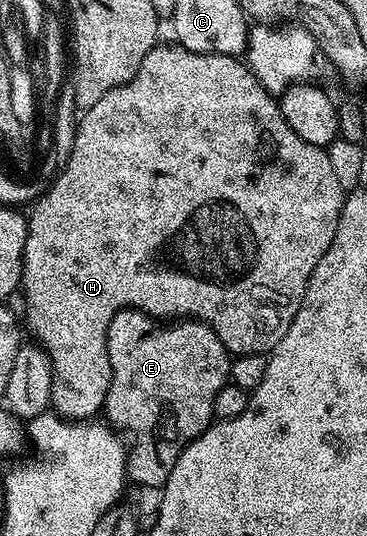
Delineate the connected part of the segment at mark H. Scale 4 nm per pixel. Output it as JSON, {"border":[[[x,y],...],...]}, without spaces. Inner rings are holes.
{"border":[[[170,42],[170,44],[158,43],[157,47],[149,51],[147,58],[143,58],[143,62],[139,62],[139,70],[135,70],[135,74],[130,80],[123,86],[115,86],[115,90],[107,90],[107,94],[103,94],[103,98],[99,98],[99,102],[95,102],[95,106],[86,108],[80,113],[75,125],[70,154],[55,177],[57,177],[57,181],[46,190],[45,196],[38,195],[36,197],[35,203],[32,205],[32,207],[34,206],[33,213],[28,213],[27,216],[29,225],[27,226],[27,242],[23,246],[20,291],[25,292],[24,327],[26,329],[29,327],[33,331],[32,339],[45,349],[45,353],[49,355],[49,361],[53,367],[52,411],[67,420],[88,420],[96,417],[102,411],[111,380],[111,362],[105,345],[107,342],[107,326],[111,326],[111,318],[115,318],[115,314],[125,308],[138,308],[141,312],[145,312],[154,318],[192,318],[201,320],[207,326],[211,326],[211,330],[215,330],[215,334],[219,334],[223,346],[234,357],[260,356],[272,352],[275,345],[283,338],[283,334],[287,334],[287,326],[291,326],[291,322],[303,302],[311,274],[315,270],[315,266],[319,266],[319,258],[323,258],[323,254],[327,254],[327,246],[331,246],[331,242],[335,238],[335,230],[339,226],[339,218],[347,195],[346,189],[339,186],[339,178],[335,178],[335,170],[331,167],[331,158],[328,151],[319,146],[311,146],[311,142],[303,142],[303,138],[299,138],[299,134],[295,134],[295,130],[291,130],[291,126],[287,126],[287,122],[281,113],[280,103],[275,99],[274,93],[267,91],[257,81],[255,74],[250,71],[246,63],[243,63],[235,56],[192,52],[182,48],[176,42]]]}

